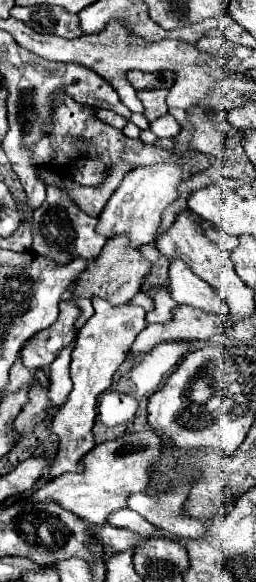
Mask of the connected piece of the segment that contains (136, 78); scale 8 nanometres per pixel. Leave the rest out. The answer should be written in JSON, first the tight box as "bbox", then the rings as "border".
{"bbox":[128,70,174,90],"border":[[[132,70],[128,74],[128,80],[136,90],[158,90],[158,88],[170,88],[174,84],[174,76],[170,76],[170,72]]]}

